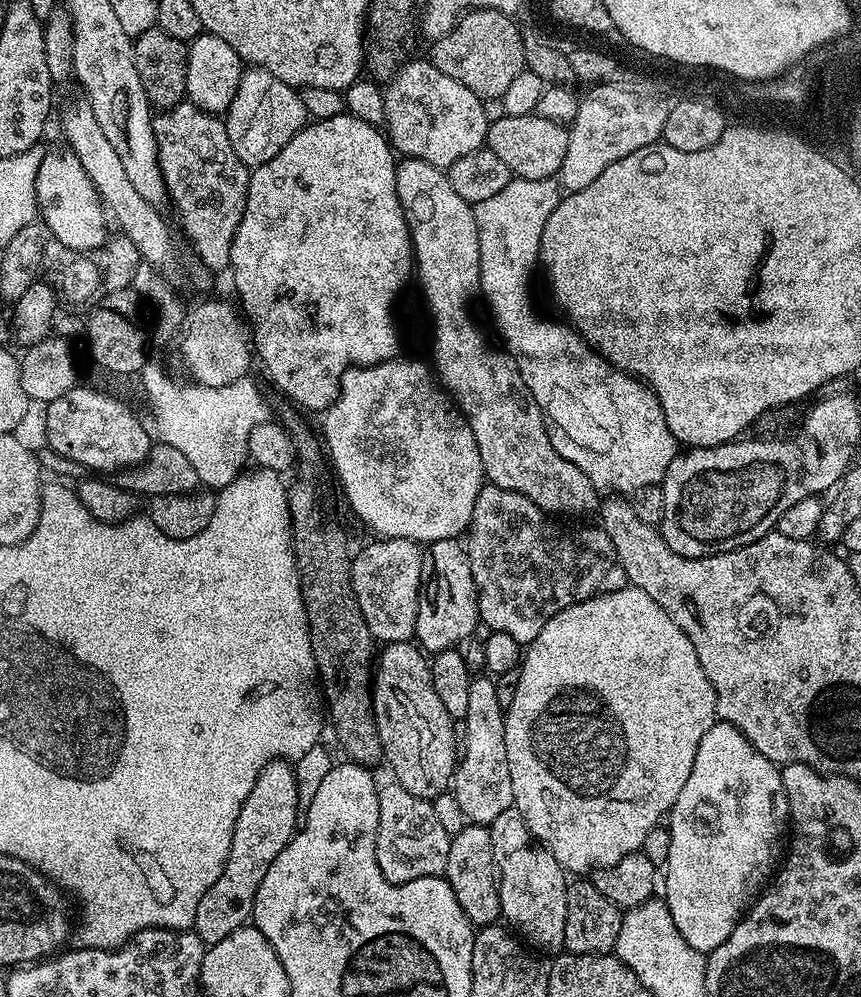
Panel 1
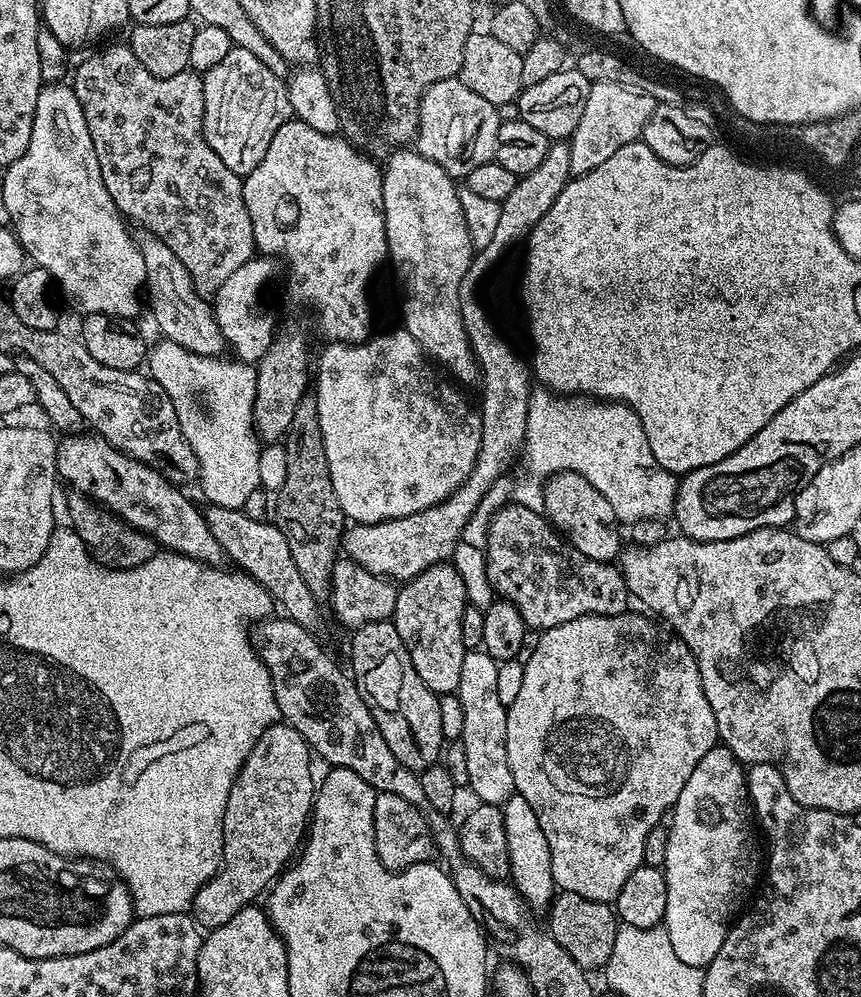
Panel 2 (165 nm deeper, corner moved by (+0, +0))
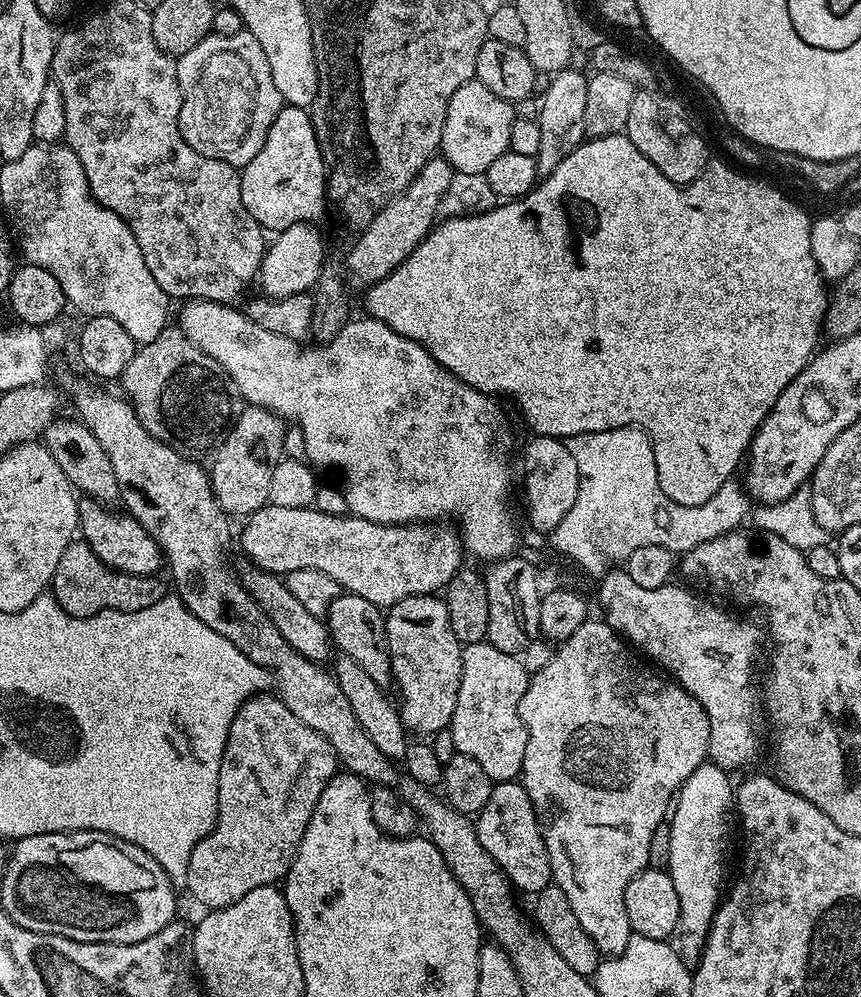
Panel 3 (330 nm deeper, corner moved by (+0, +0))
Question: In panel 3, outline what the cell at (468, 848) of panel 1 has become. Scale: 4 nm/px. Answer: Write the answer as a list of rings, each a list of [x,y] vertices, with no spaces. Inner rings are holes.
[[[516,780],[493,783],[490,798],[486,806],[482,806],[482,810],[476,813],[474,823],[478,842],[482,842],[486,854],[490,854],[490,858],[494,858],[496,865],[503,870],[513,889],[521,893],[524,891],[535,894],[552,883],[546,842],[542,838],[542,830],[536,820],[530,794],[526,794],[523,783]]]

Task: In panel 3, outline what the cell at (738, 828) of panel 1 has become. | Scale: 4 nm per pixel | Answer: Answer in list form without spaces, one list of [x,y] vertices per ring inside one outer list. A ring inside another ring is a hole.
[[[700,764],[678,789],[670,816],[670,856],[666,871],[674,882],[674,890],[678,890],[681,944],[678,951],[689,970],[695,969],[704,951],[704,940],[712,929],[712,919],[725,887],[724,859],[728,856],[728,835],[732,828],[734,832],[734,780],[728,776],[731,775],[717,764]]]

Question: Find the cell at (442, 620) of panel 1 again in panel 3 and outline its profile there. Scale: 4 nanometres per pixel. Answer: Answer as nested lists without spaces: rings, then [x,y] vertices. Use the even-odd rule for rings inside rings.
[[[422,595],[402,598],[397,604],[387,609],[384,618],[384,629],[386,630],[386,638],[388,639],[388,660],[392,663],[392,679],[395,687],[400,687],[400,700],[398,699],[398,707],[400,717],[404,723],[405,729],[409,733],[415,734],[420,738],[431,738],[437,732],[443,732],[449,727],[454,718],[454,706],[458,706],[458,686],[462,682],[462,645],[458,638],[454,638],[454,630],[450,630],[450,614],[446,614],[446,606],[443,599],[439,595]]]

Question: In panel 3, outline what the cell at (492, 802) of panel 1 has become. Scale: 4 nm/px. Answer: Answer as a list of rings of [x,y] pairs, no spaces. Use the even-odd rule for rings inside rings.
[[[487,642],[463,645],[462,682],[450,731],[456,751],[474,758],[493,782],[516,780],[524,771],[528,727],[520,717],[520,703],[529,679],[520,656],[506,654]]]

